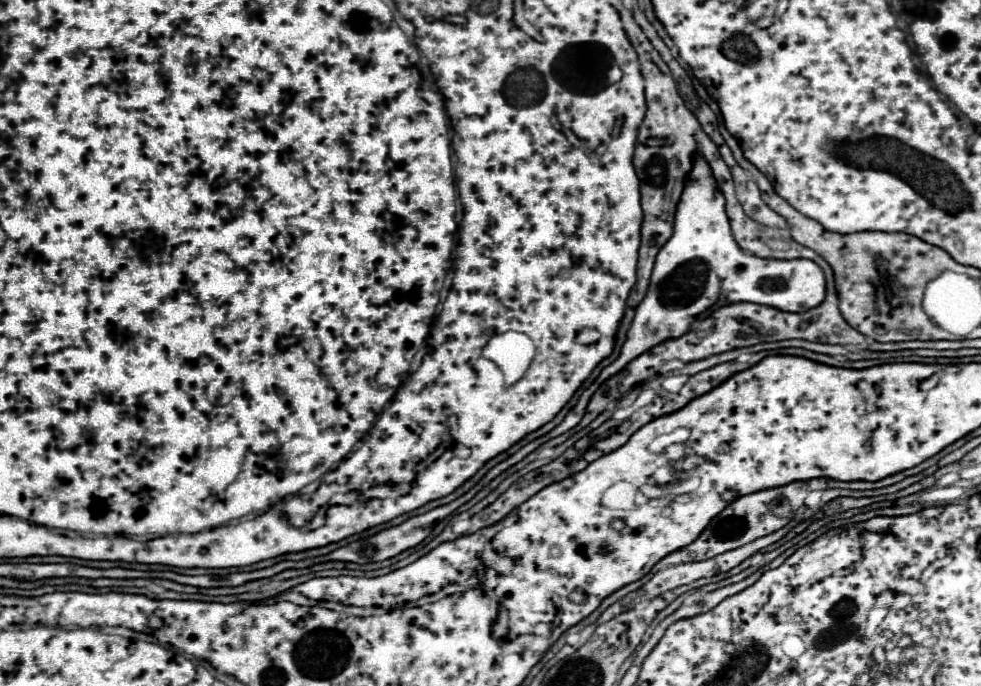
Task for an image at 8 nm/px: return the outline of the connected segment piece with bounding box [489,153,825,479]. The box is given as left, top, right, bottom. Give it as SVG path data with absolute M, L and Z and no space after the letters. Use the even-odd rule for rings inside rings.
M699 153L693 155L693 169L689 177L685 177L685 189L681 193L681 201L677 203L675 221L673 221L673 235L661 247L655 259L655 269L651 275L649 291L645 299L637 305L633 323L627 331L627 339L621 347L619 357L607 365L599 377L589 385L577 405L567 413L567 417L547 435L527 443L515 455L507 457L499 463L489 479L497 477L511 465L525 459L531 451L535 451L545 441L573 429L585 415L585 407L597 387L619 373L629 361L639 357L641 353L649 351L651 347L659 345L665 339L681 337L689 331L689 323L697 317L707 317L711 311L739 301L769 305L781 311L803 313L817 307L825 299L825 277L817 263L809 259L791 259L791 261L777 261L777 259L761 259L751 253L745 253L733 239L729 219L725 213L725 197L717 187L717 181L709 169L709 163Z

